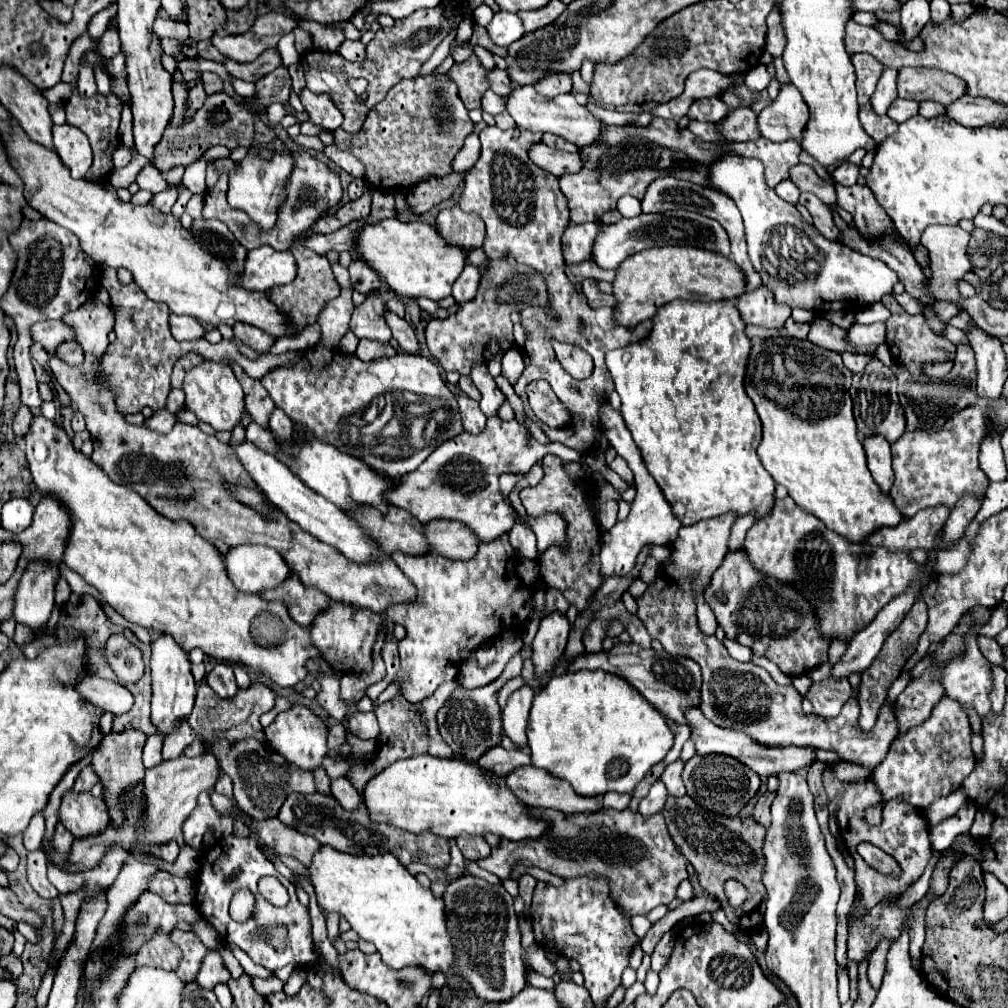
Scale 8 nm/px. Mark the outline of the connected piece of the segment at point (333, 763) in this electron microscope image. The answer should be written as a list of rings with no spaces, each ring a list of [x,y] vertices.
[[[330,756],[324,758],[324,770],[326,770],[326,774],[328,774],[330,778],[346,776],[348,768],[350,768],[350,762],[346,762],[346,760],[334,760],[334,758],[330,758]]]

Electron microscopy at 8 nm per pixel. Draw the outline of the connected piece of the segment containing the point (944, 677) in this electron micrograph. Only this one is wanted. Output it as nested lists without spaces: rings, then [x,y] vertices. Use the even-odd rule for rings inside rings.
[[[976,622],[972,632],[966,636],[964,658],[950,660],[944,668],[938,668],[938,674],[950,698],[960,704],[970,704],[980,716],[986,716],[990,712],[988,692],[992,690],[992,672],[976,644],[980,628],[982,624]]]

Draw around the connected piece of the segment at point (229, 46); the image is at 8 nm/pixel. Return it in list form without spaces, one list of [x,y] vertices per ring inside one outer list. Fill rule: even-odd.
[[[268,12],[256,20],[256,24],[240,34],[240,36],[230,36],[230,34],[214,34],[212,44],[228,58],[236,62],[252,62],[256,60],[264,50],[276,48],[278,40],[298,28],[300,16],[288,16],[280,12]]]

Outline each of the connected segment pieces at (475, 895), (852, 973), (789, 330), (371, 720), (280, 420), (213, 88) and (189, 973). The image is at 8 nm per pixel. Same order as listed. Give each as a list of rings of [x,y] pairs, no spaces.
[[[462,876],[448,884],[444,892],[448,934],[456,948],[456,968],[470,982],[472,992],[484,1002],[504,1002],[516,996],[524,986],[524,962],[520,958],[518,916],[512,908],[512,896],[500,884],[488,884],[482,878]]]
[[[849,960],[847,964],[850,980],[850,999],[854,1002],[858,999],[858,965],[856,962]]]
[[[788,318],[788,320],[786,320],[786,334],[796,336],[796,338],[806,338],[806,334],[808,334],[808,324],[798,324],[798,322],[794,322],[792,318]]]
[[[354,712],[350,718],[350,730],[362,740],[378,740],[380,728],[374,712]]]
[[[274,408],[272,412],[272,418],[270,418],[270,430],[280,436],[282,440],[290,440],[292,438],[292,422],[290,418],[280,410],[280,408]]]
[[[210,72],[202,74],[202,82],[204,82],[204,90],[206,90],[208,96],[216,94],[216,92],[222,92],[222,80],[216,74],[210,74]]]
[[[172,930],[172,942],[176,946],[180,946],[180,950],[182,950],[182,960],[180,960],[180,966],[178,966],[176,974],[184,982],[196,980],[200,962],[202,962],[202,958],[204,958],[204,954],[206,954],[208,948],[200,942],[200,938],[194,932]]]

